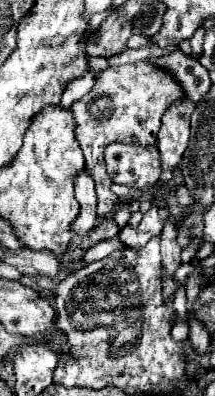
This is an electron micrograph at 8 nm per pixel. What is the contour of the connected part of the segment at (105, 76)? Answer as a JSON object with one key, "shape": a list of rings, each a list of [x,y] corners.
{"shape":[[[140,60],[121,67],[107,67],[105,71],[101,71],[95,79],[93,89],[73,105],[71,111],[75,119],[75,135],[85,155],[85,169],[93,175],[97,187],[99,217],[111,215],[119,205],[119,197],[111,191],[113,181],[109,181],[109,175],[105,171],[105,147],[115,141],[129,145],[141,143],[141,147],[153,145],[155,135],[161,127],[163,113],[173,101],[183,97],[185,91],[169,71],[153,65],[150,60]]]}

